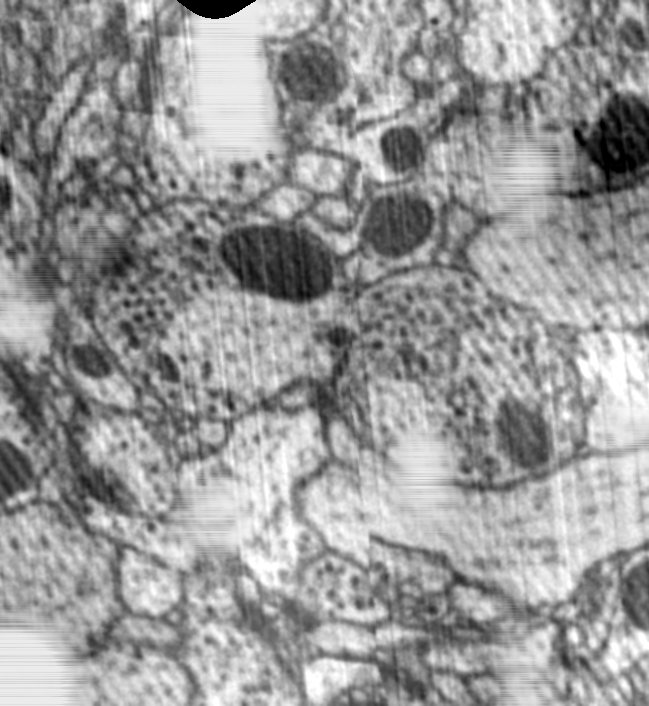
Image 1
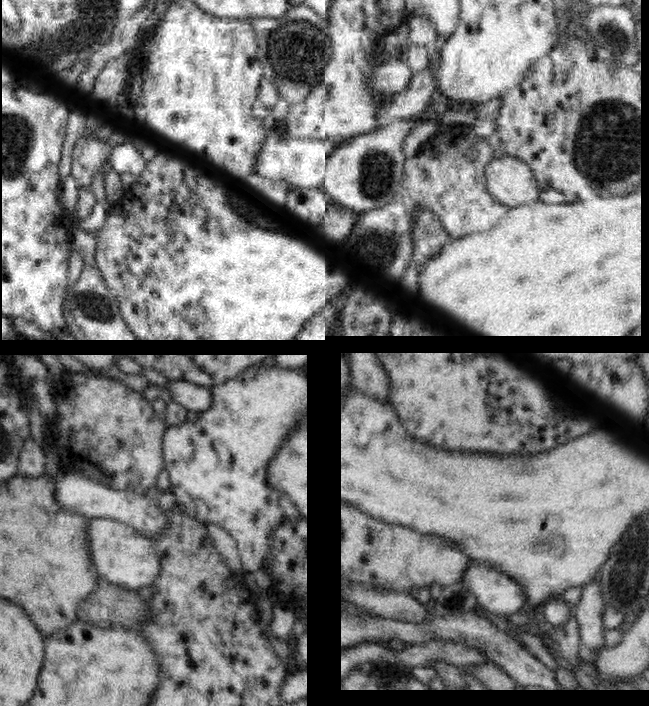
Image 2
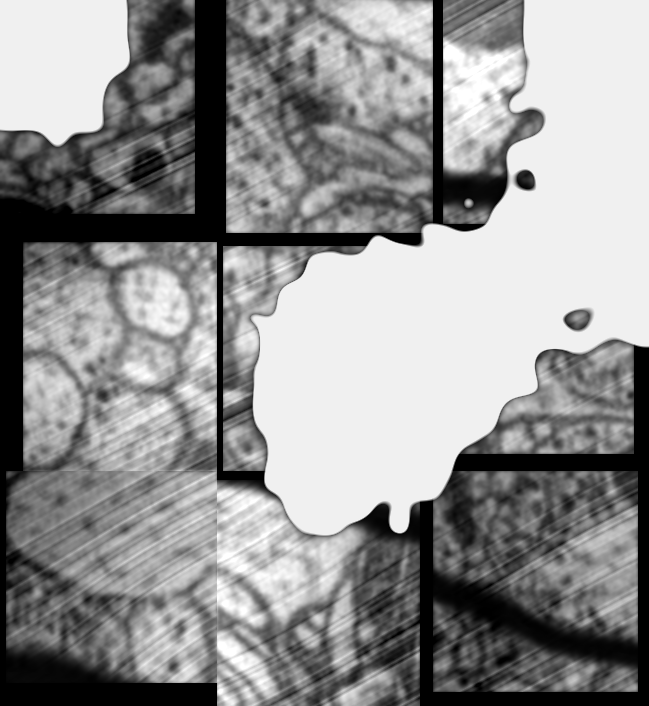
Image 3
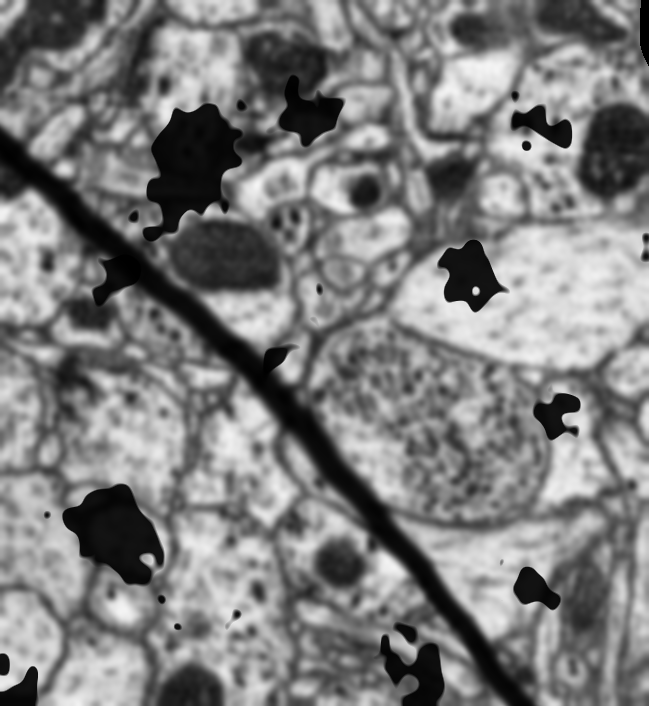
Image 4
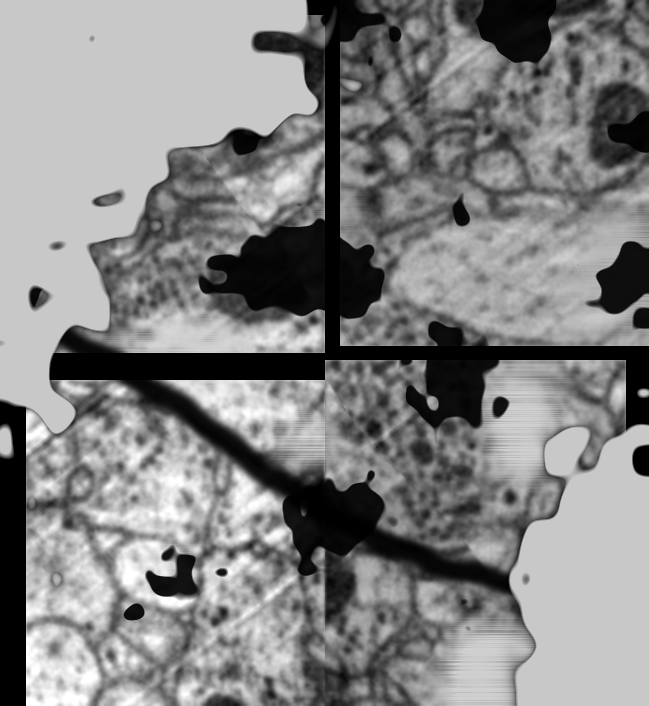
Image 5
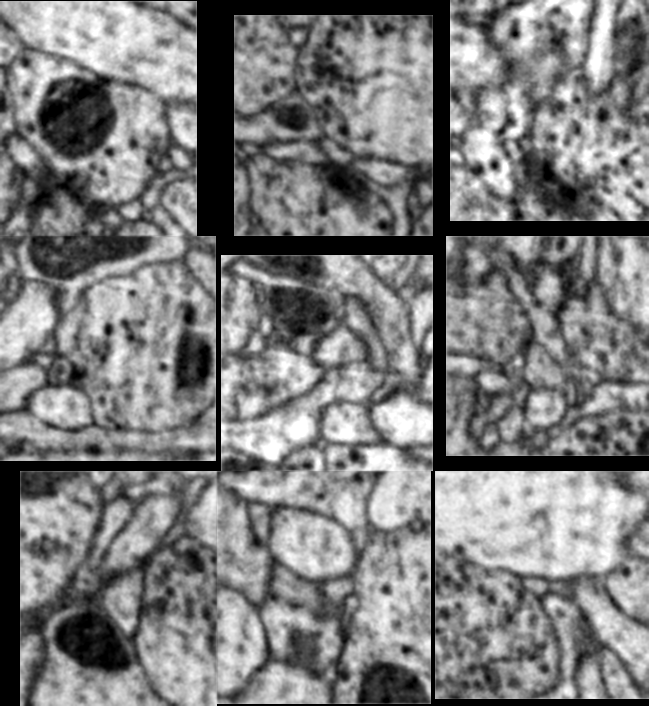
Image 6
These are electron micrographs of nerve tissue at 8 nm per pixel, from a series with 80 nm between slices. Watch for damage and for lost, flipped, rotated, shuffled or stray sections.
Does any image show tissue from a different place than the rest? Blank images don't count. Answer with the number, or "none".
none

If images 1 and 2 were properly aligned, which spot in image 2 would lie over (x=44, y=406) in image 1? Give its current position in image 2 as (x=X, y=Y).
(x=32, y=375)

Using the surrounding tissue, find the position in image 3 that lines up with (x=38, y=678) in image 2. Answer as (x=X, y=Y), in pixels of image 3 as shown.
(x=80, y=435)

